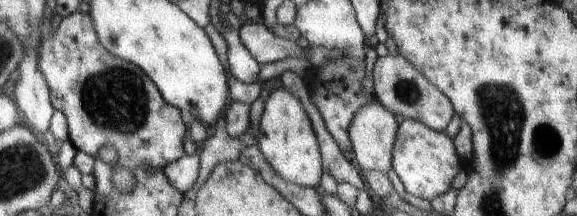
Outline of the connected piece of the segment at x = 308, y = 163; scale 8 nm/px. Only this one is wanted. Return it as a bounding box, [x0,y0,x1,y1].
[256,87,324,188]

